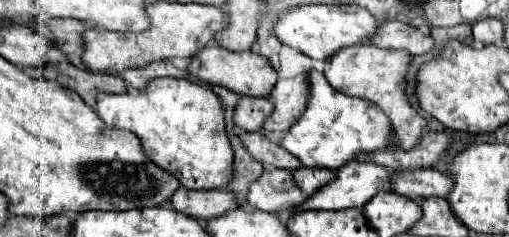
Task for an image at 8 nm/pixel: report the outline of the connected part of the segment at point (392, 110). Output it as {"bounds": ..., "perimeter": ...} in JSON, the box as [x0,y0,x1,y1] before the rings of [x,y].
{"bounds":[323,44,425,150],"perimeter":[[[361,44],[361,46],[341,48],[335,54],[331,54],[325,60],[325,70],[323,70],[333,90],[343,92],[347,96],[359,96],[375,102],[391,120],[395,142],[399,144],[399,148],[403,146],[403,150],[409,150],[411,146],[415,146],[415,142],[419,142],[425,130],[425,120],[409,106],[407,96],[399,90],[399,80],[401,80],[401,74],[405,74],[409,60],[411,56],[407,56],[403,50],[385,50],[373,44]]]}

